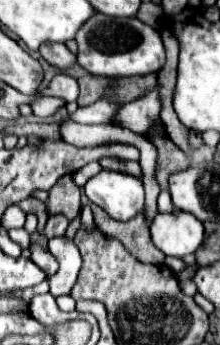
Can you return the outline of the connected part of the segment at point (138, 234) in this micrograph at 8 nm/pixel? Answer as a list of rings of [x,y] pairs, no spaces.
[[[93,205],[93,215],[95,215],[95,225],[101,229],[101,233],[117,237],[125,245],[125,249],[139,261],[145,261],[145,263],[163,263],[165,261],[165,253],[161,253],[149,237],[145,209],[127,223],[107,217],[107,213],[101,211],[101,207],[97,207],[97,205]]]

